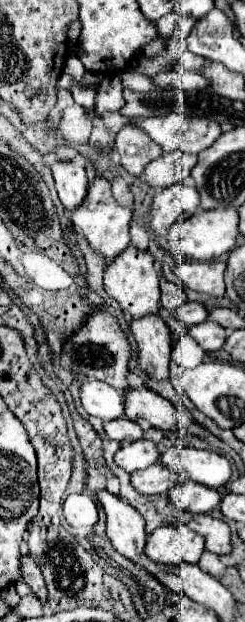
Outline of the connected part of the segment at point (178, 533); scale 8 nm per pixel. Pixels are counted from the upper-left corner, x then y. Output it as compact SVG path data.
M185 523L155 529L145 545L145 555L161 565L197 563L203 551L203 537L193 533Z

